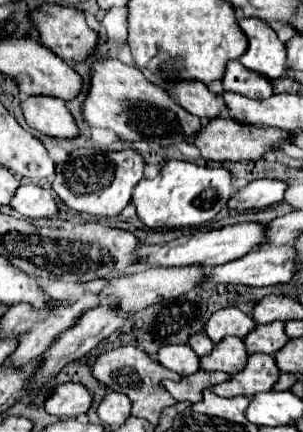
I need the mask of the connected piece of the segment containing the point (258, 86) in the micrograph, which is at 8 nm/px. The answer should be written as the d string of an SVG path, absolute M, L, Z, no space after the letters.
M230 61L222 83L226 91L240 93L250 99L268 99L274 93L272 83L266 81L266 77L260 73L250 73L250 69L246 69L240 61Z

